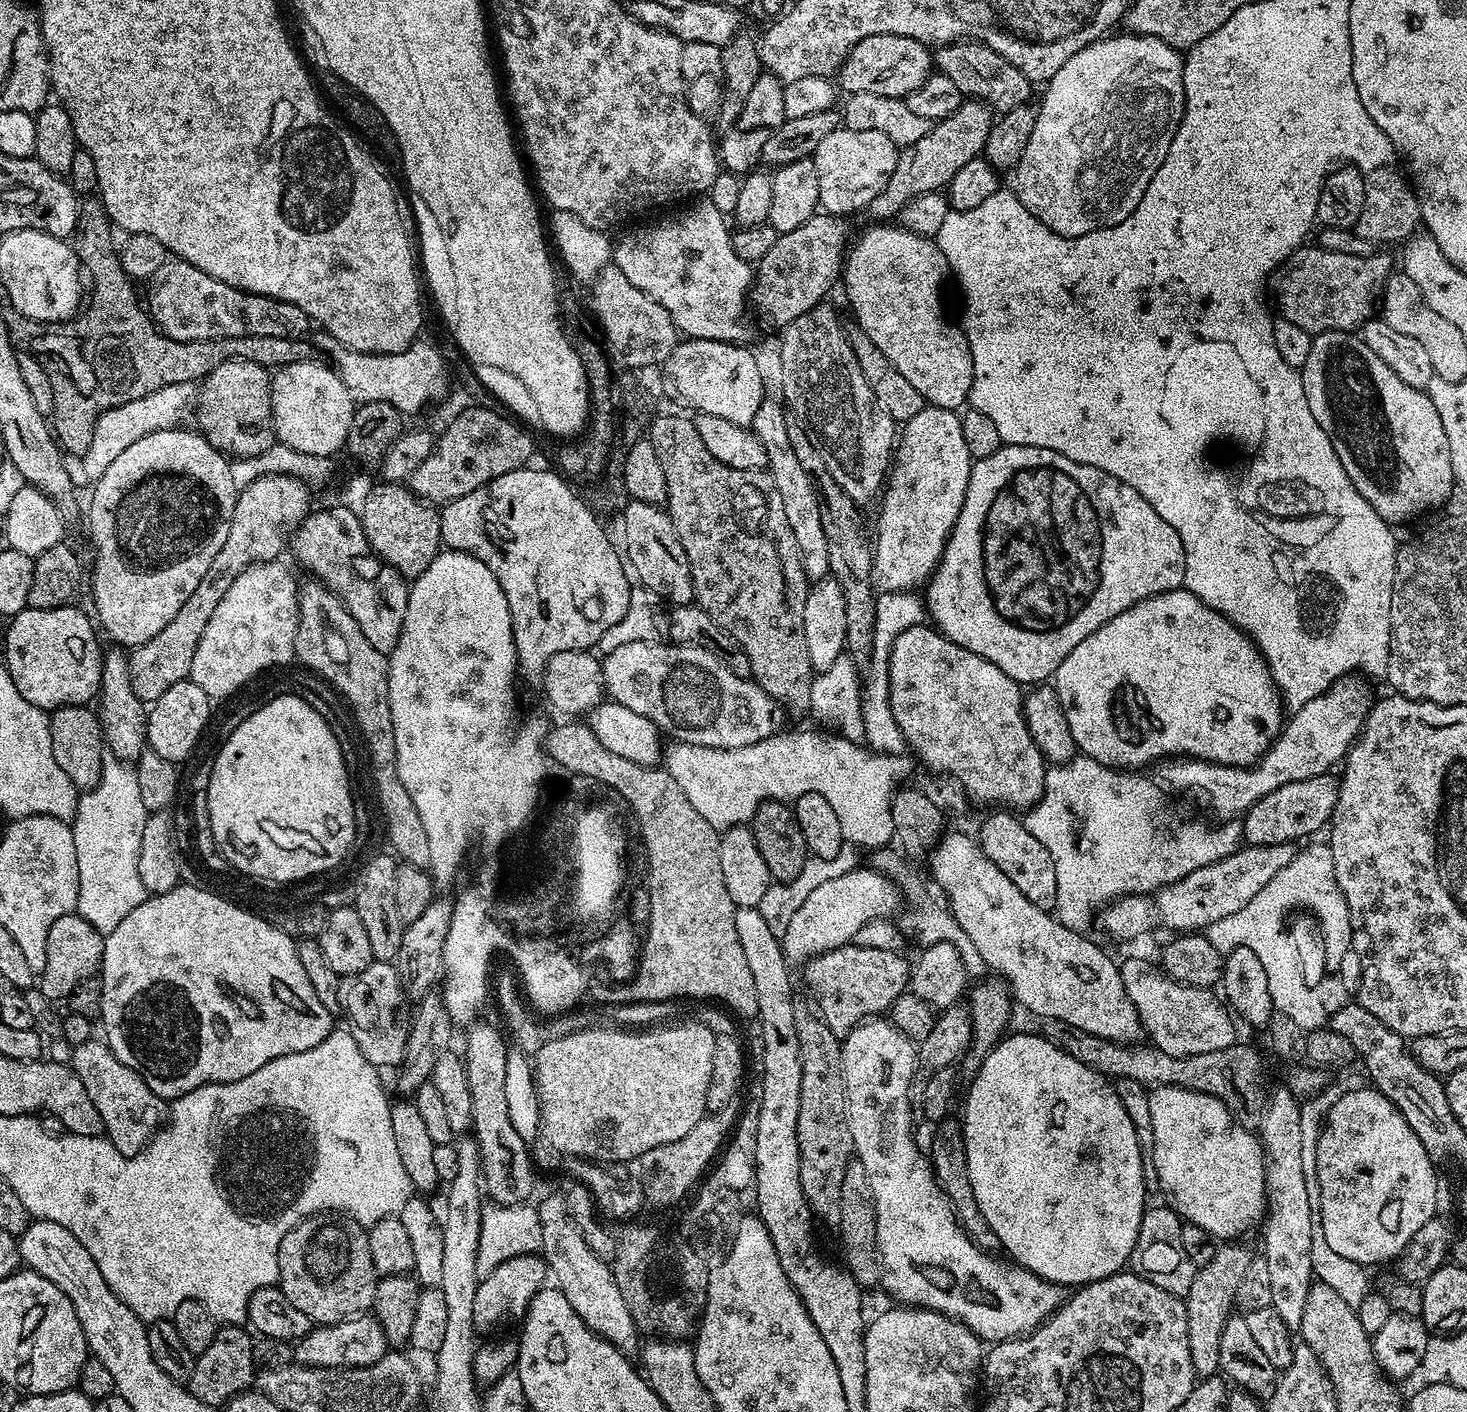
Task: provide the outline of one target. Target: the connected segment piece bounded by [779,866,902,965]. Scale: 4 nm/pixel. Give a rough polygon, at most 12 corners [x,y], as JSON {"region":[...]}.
{"region":[[858,866],[810,893],[779,937],[803,965],[902,908],[888,876]]}

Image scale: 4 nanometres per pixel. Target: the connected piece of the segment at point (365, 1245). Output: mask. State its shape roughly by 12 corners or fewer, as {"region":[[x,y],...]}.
{"region":[[306,1219],[278,1291],[313,1325],[367,1313],[378,1277],[363,1227]]}

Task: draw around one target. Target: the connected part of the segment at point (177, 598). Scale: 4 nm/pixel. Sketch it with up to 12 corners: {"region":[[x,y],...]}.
{"region":[[173,426],[91,489],[94,616],[150,642],[230,534],[229,457]]}

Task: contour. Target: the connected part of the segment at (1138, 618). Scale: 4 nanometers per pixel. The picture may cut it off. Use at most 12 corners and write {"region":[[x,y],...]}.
{"region":[[1187,588],[1060,664],[1076,747],[1251,768],[1286,705],[1257,641]]}

